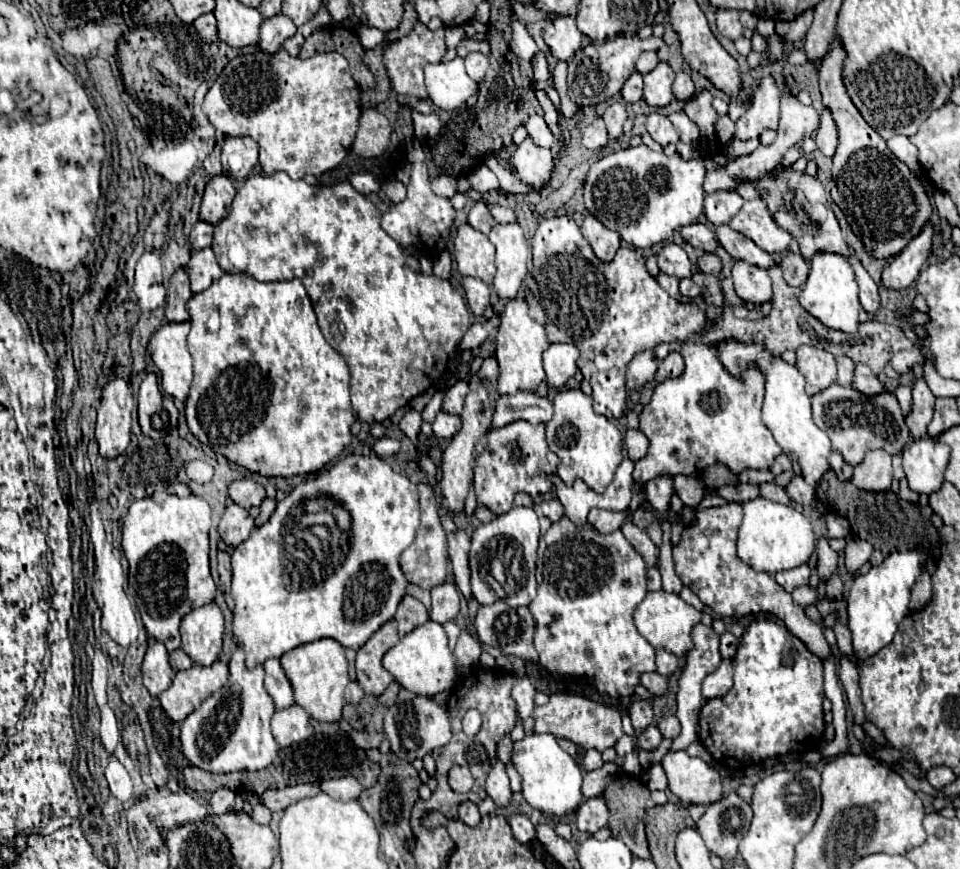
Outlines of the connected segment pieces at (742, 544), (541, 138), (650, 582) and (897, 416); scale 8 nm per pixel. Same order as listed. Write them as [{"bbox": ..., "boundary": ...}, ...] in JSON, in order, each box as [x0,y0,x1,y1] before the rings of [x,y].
[{"bbox":[737,497,817,575],"boundary":[[[755,497],[753,501],[745,503],[743,511],[745,515],[739,527],[737,549],[739,549],[739,557],[745,563],[749,563],[755,571],[765,571],[771,575],[807,563],[811,553],[815,551],[817,537],[811,529],[809,519],[803,513],[799,513],[791,505],[775,503],[765,497]]]},{"bbox":[525,115,555,149],"boundary":[[[531,115],[529,121],[525,123],[525,127],[527,127],[529,137],[533,139],[535,145],[545,147],[545,149],[551,149],[551,147],[553,147],[555,137],[553,137],[551,129],[547,127],[547,123],[545,123],[545,119],[543,119],[541,115]]]},{"bbox":[647,567,661,591],"boundary":[[[657,567],[647,569],[647,589],[649,591],[659,591],[661,589],[661,575]]]},{"bbox":[811,383,909,465],"boundary":[[[839,383],[829,385],[825,391],[811,397],[813,419],[817,427],[825,429],[833,449],[841,451],[843,459],[851,465],[859,465],[867,451],[885,449],[889,455],[897,455],[909,441],[909,429],[905,425],[905,415],[893,393],[881,395],[861,395],[853,387],[841,387]]]}]

